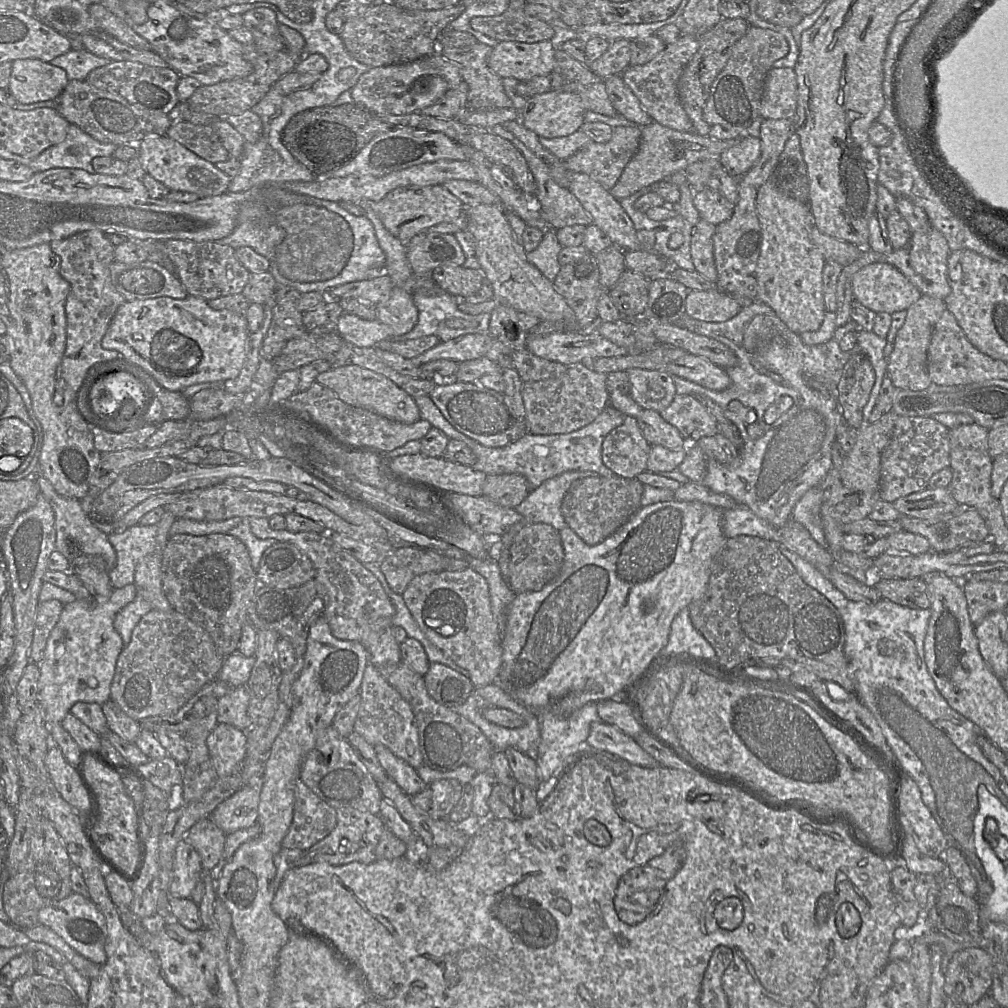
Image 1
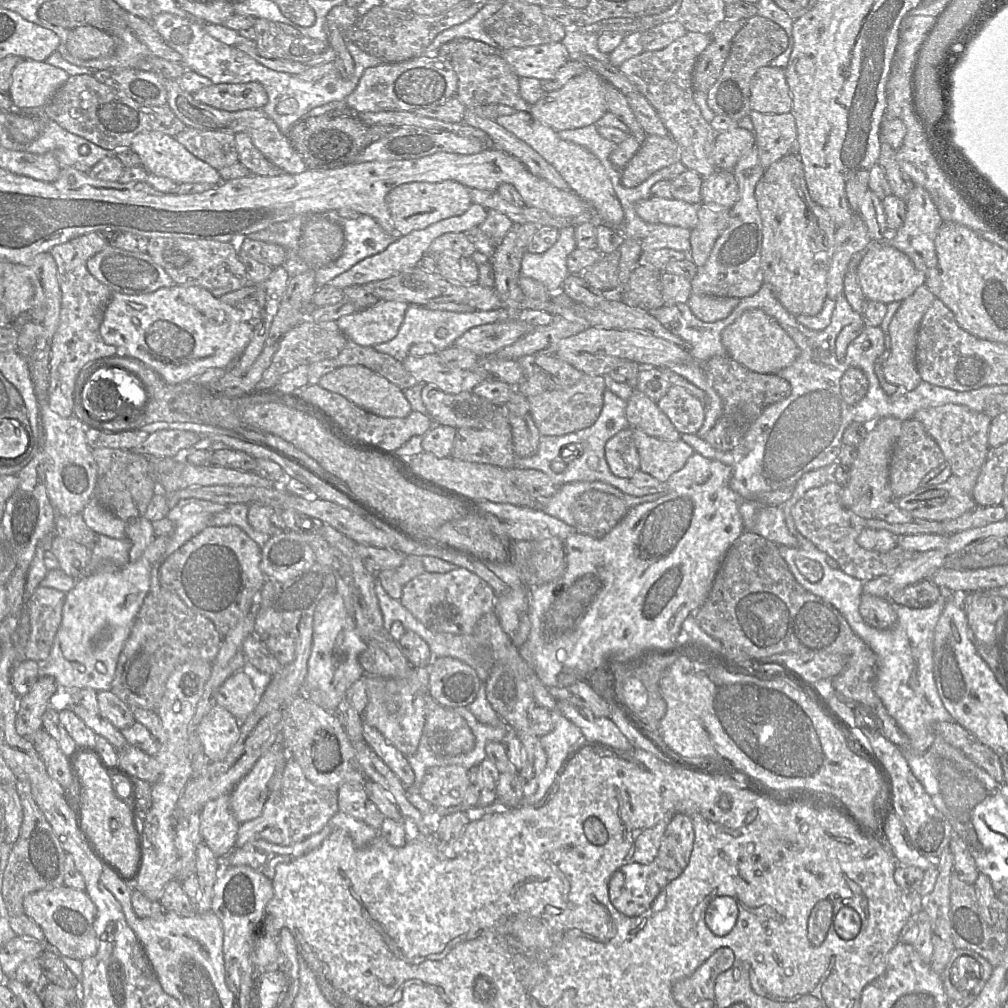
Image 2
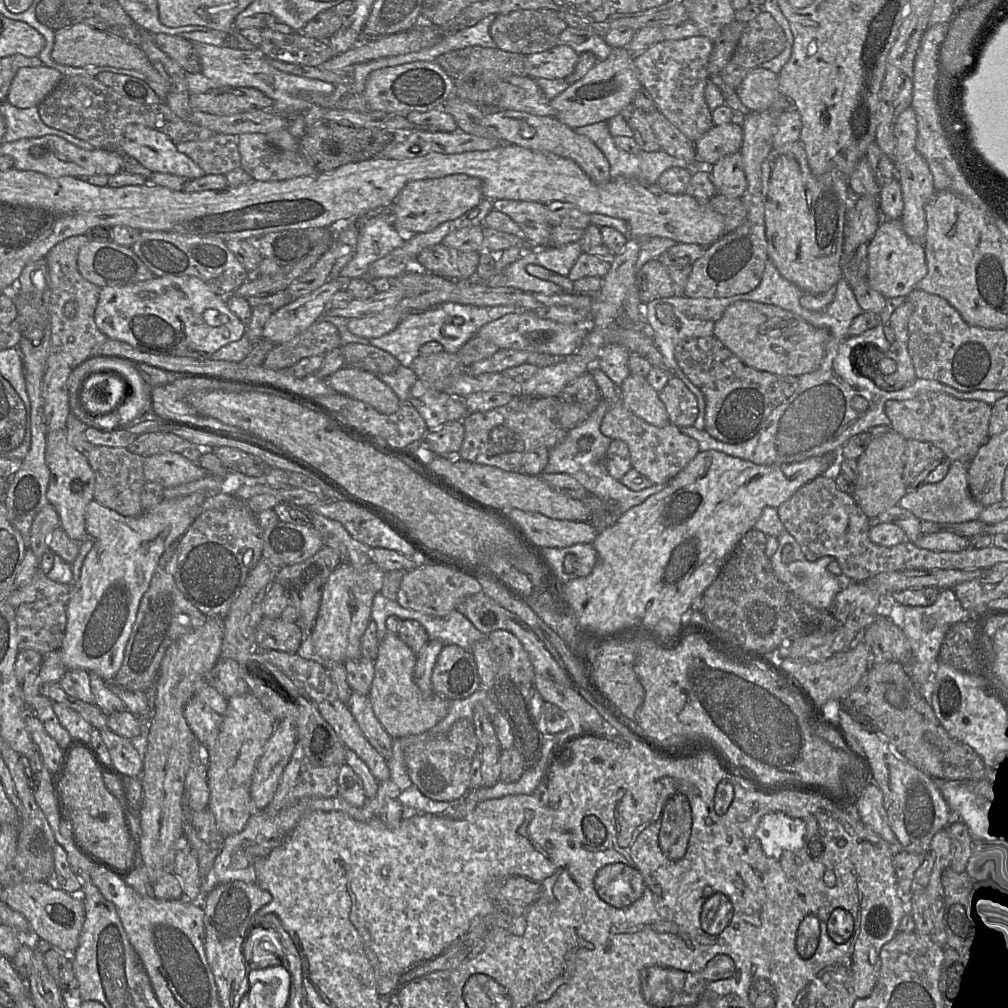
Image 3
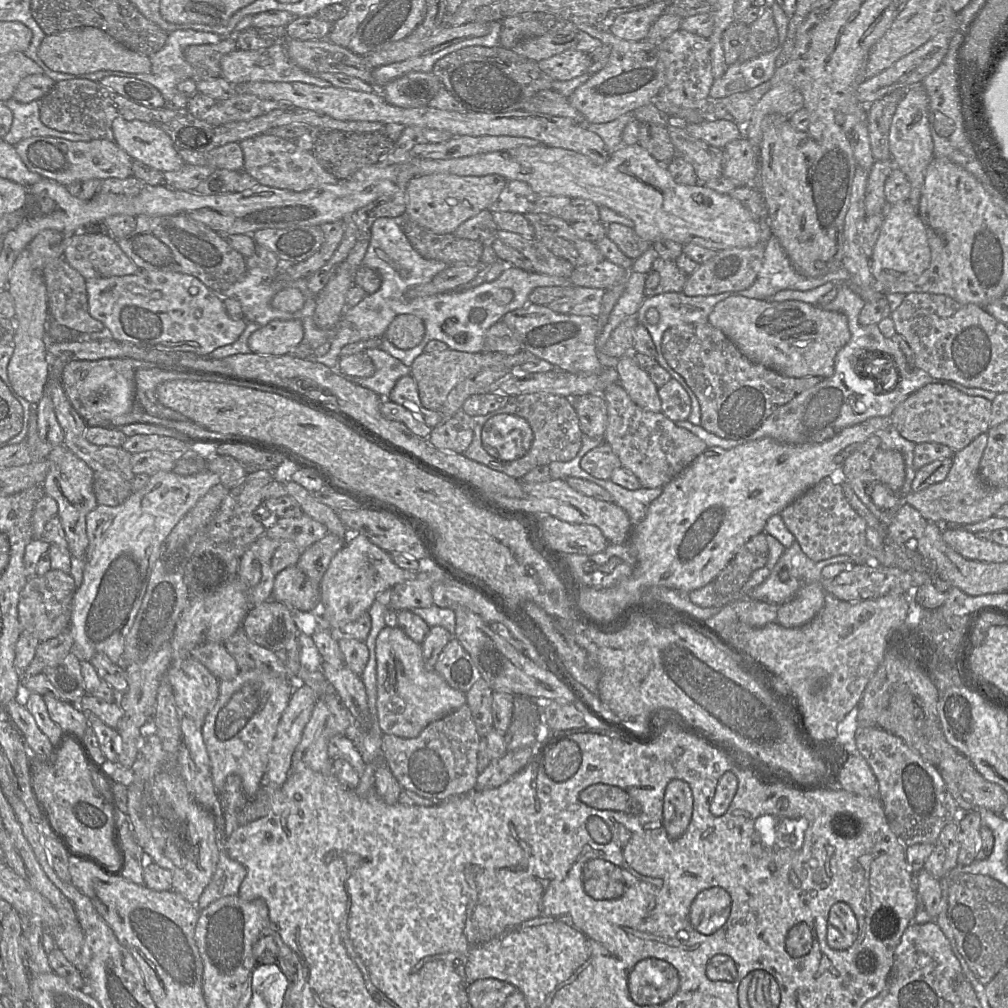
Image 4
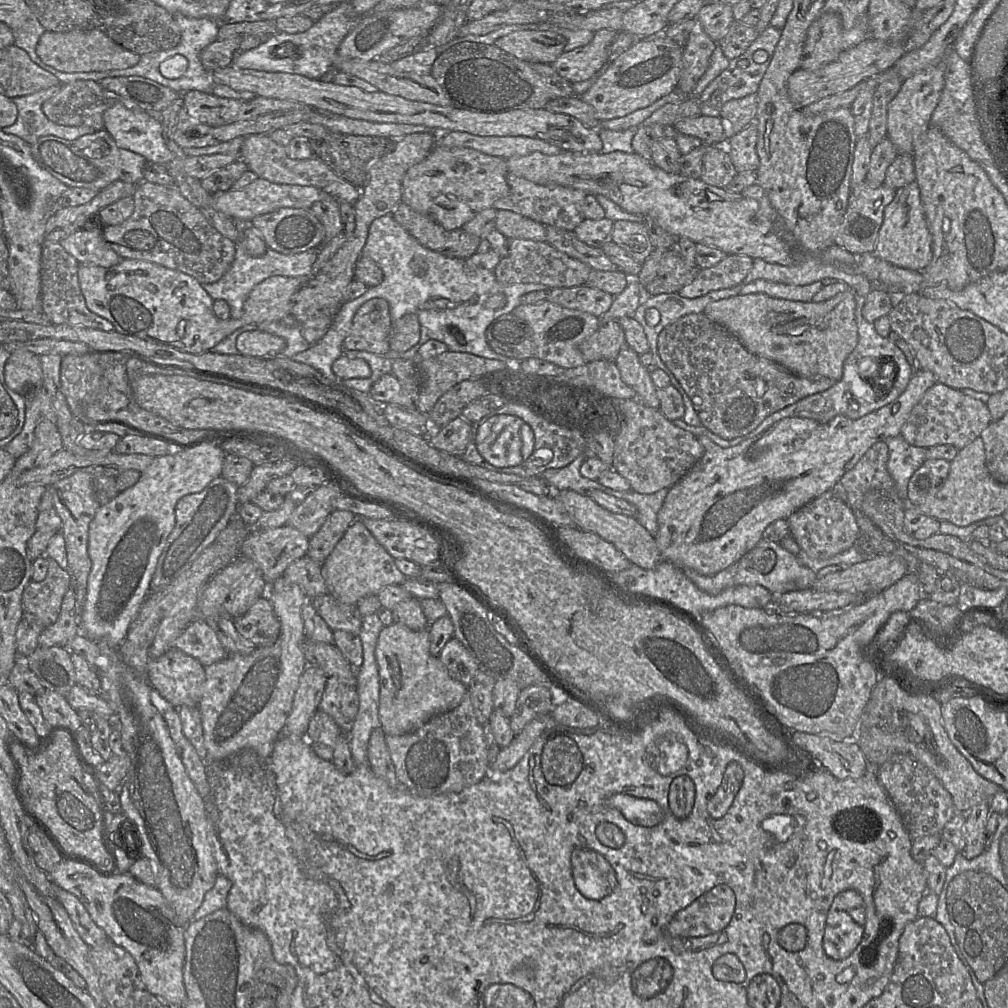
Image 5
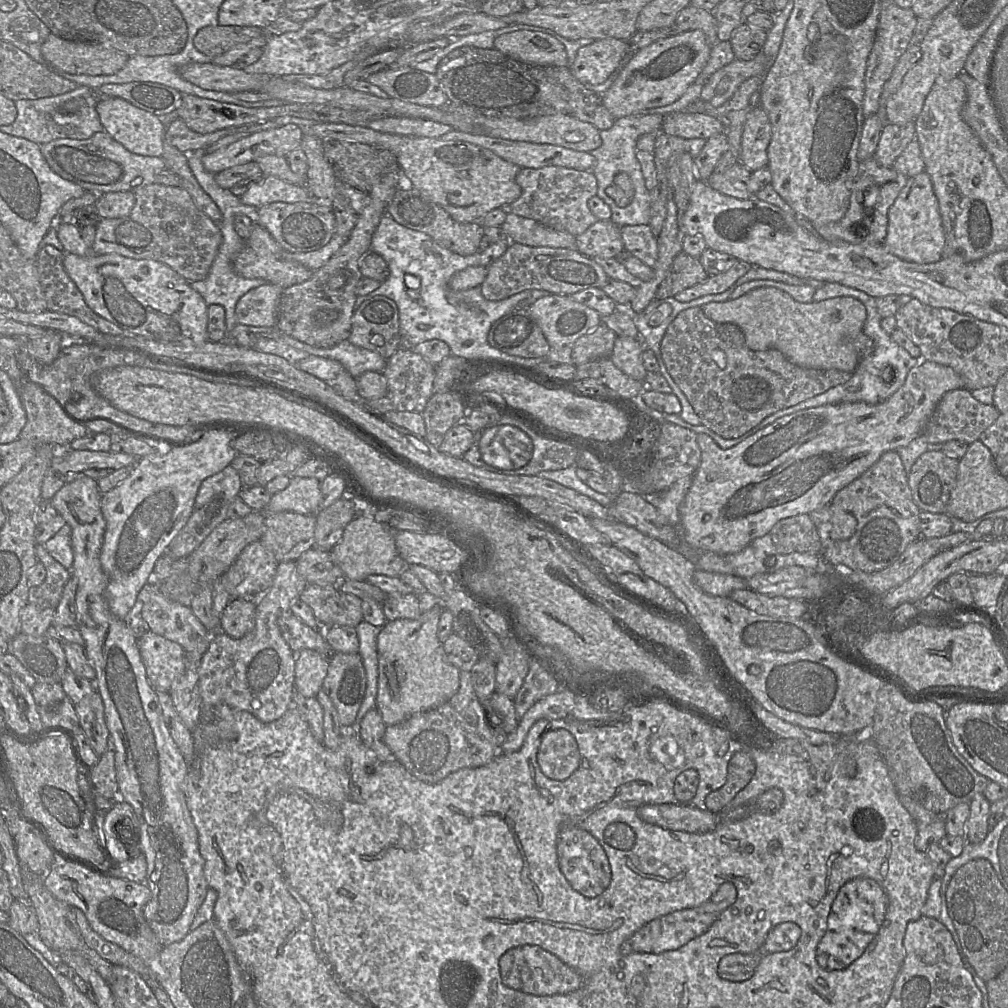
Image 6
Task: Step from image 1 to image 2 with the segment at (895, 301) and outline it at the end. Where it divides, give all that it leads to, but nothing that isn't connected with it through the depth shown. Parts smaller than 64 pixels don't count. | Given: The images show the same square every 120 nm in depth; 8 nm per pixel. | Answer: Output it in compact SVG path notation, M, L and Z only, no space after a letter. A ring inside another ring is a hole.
M873 242L862 253L857 267L857 277L861 289L868 300L889 304L903 301L924 285L927 277L916 269L911 259L886 242Z

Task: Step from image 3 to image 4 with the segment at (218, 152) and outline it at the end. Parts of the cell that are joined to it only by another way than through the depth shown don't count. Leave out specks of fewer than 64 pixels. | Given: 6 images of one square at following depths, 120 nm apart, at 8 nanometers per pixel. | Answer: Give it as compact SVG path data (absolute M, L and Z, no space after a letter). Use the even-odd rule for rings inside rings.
M230 142L209 151L178 150L178 154L186 164L244 171L244 155L238 142Z

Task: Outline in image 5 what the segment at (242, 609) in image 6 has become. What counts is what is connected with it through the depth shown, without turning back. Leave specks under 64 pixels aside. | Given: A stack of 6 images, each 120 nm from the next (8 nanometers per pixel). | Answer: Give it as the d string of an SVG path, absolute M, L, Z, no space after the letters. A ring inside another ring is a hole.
M267 596L258 598L242 616L233 619L239 634L257 647L273 645L280 634L280 621Z

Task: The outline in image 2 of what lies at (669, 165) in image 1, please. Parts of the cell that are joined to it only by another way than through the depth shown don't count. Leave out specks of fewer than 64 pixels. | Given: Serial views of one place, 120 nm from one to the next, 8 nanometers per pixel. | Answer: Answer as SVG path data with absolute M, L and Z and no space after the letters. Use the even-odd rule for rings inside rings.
M647 135L640 148L622 170L621 183L633 188L658 170L681 160L677 142L670 136Z

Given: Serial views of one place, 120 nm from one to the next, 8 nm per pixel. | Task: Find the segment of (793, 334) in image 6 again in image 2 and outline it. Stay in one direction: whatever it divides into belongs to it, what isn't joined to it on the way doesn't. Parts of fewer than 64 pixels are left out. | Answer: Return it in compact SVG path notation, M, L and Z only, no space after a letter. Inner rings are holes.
M760 309L743 312L723 330L721 340L728 355L758 373L777 374L781 369L790 366L800 353L796 343L779 323Z

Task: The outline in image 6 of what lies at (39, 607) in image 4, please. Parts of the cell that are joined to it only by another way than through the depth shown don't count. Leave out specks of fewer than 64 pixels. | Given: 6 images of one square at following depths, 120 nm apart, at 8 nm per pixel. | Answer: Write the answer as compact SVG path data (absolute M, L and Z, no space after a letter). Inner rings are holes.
M36 544L35 554L37 561L41 562L46 569L46 577L41 585L30 587L29 602L56 609L64 586L72 575L71 571L57 562L42 544Z

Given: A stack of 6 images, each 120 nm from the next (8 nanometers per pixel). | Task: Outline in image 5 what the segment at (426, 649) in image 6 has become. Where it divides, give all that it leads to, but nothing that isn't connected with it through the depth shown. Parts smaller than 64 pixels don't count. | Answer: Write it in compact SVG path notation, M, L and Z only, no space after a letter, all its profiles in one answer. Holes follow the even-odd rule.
M401 623L384 626L379 633L375 657L380 681L380 726L387 735L413 732L433 716L457 708L467 687L452 679L438 657L429 650L428 628L414 631Z

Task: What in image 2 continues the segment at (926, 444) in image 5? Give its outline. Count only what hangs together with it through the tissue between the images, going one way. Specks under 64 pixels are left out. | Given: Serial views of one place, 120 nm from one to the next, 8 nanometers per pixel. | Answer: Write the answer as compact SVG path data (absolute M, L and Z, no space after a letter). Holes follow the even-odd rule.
M952 403L919 410L913 419L921 422L926 432L937 442L951 466L952 474L959 478L960 486L972 494L990 449L989 430L992 419L984 412Z

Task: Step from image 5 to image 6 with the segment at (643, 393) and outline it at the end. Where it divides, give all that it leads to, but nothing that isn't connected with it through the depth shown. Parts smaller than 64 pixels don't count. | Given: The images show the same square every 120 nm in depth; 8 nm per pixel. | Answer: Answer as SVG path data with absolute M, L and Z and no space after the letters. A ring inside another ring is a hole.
M618 336L609 359L626 375L635 380L646 382L648 372L642 362L644 349L641 339Z

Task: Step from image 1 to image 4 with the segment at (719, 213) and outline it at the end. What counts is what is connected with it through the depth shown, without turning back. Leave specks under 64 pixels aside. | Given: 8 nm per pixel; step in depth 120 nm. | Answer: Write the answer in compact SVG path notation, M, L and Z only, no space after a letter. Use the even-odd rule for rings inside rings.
M742 135L729 142L724 148L722 176L740 186L754 184L759 174L758 152L749 140Z

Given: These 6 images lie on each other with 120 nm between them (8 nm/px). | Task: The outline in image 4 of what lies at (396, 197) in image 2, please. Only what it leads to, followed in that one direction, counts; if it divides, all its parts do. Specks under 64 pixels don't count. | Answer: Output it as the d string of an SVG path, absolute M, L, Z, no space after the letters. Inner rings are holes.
M438 173L414 177L407 184L405 216L436 234L454 233L463 222L488 210L508 182L498 174L458 176Z

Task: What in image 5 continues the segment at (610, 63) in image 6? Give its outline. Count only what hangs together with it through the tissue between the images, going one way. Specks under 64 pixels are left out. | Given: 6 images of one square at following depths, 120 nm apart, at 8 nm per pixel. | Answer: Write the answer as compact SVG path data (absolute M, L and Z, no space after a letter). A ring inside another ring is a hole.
M610 29L595 32L590 43L562 53L552 64L552 68L570 83L579 83L591 78L608 61L608 49L617 37Z

